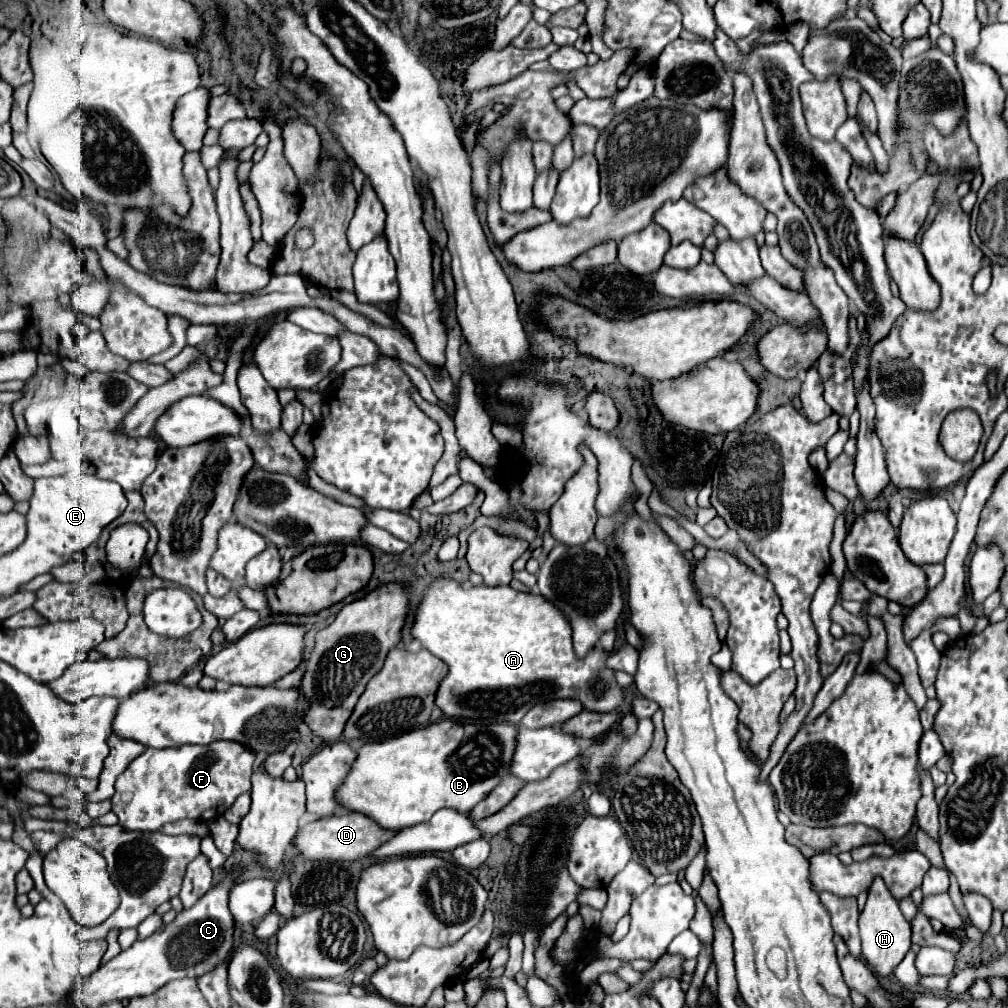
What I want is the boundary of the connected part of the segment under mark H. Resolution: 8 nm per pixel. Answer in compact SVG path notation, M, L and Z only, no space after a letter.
M878 877L870 885L868 901L860 913L858 927L860 927L864 961L874 967L876 975L890 975L910 949L910 923L904 919L898 901L892 897L892 893L888 893L888 887Z

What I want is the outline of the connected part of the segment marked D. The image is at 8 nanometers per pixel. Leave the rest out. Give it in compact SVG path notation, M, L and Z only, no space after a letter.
M346 813L346 815L332 815L332 817L322 817L318 821L308 823L306 827L300 829L298 837L294 839L296 849L300 855L306 859L330 859L330 861L354 861L370 855L376 851L384 841L392 839L394 831L380 827L374 819L362 815L362 813Z

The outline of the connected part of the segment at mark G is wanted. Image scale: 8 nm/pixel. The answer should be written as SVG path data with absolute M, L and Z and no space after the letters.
M386 583L386 585L376 587L368 595L344 605L344 609L338 613L336 621L316 635L316 647L306 659L308 665L306 665L306 673L302 679L302 691L312 701L312 707L306 711L304 721L326 743L334 743L342 737L344 725L346 725L358 697L364 693L366 683L370 681L372 675L378 673L388 651L402 641L402 629L406 625L408 605L410 605L410 601L408 601L406 587L402 583Z

